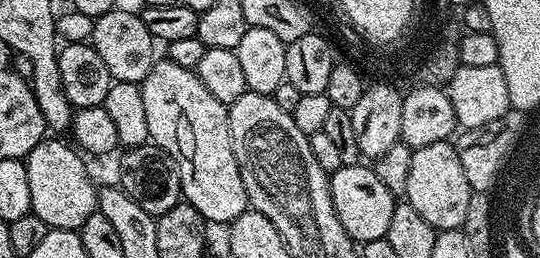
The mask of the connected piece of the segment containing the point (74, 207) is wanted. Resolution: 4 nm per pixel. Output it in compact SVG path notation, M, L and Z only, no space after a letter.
M47 137L36 145L36 149L32 149L26 154L24 162L28 169L28 186L32 193L30 210L36 217L40 217L40 221L46 223L47 228L77 231L84 225L84 221L88 221L88 217L98 206L96 183L90 180L90 175L86 172L85 161L87 162L87 160L69 142L61 143L58 139L61 138Z

